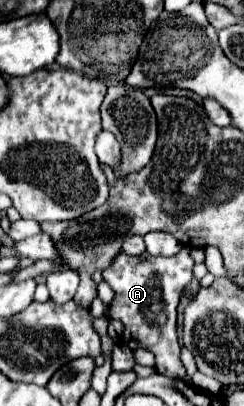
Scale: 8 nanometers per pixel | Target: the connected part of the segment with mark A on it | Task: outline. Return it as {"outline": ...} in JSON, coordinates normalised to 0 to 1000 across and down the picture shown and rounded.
{"outline":[[[750,611],[717,631],[529,631],[496,621],[447,660],[422,665],[422,685],[463,709],[471,734],[447,749],[447,783],[488,788],[561,852],[602,857],[643,882],[643,911],[693,931],[750,931],[758,901],[734,887],[725,837],[725,754],[758,704],[791,690],[791,640],[775,611]]]}

